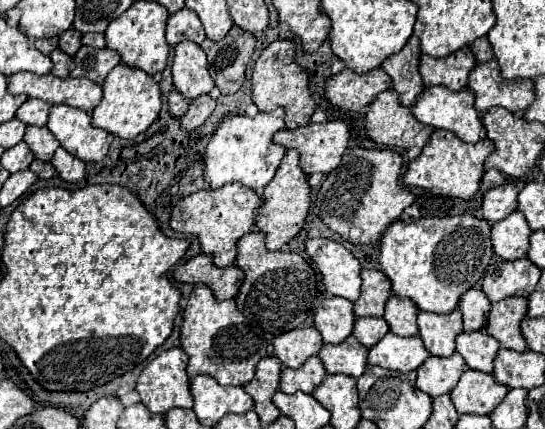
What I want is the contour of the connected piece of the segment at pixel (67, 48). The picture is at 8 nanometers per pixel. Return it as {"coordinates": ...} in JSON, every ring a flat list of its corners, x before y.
{"coordinates":[[69,28,59,36,59,48,69,56,77,54,77,50,81,48,81,34,75,28]]}

